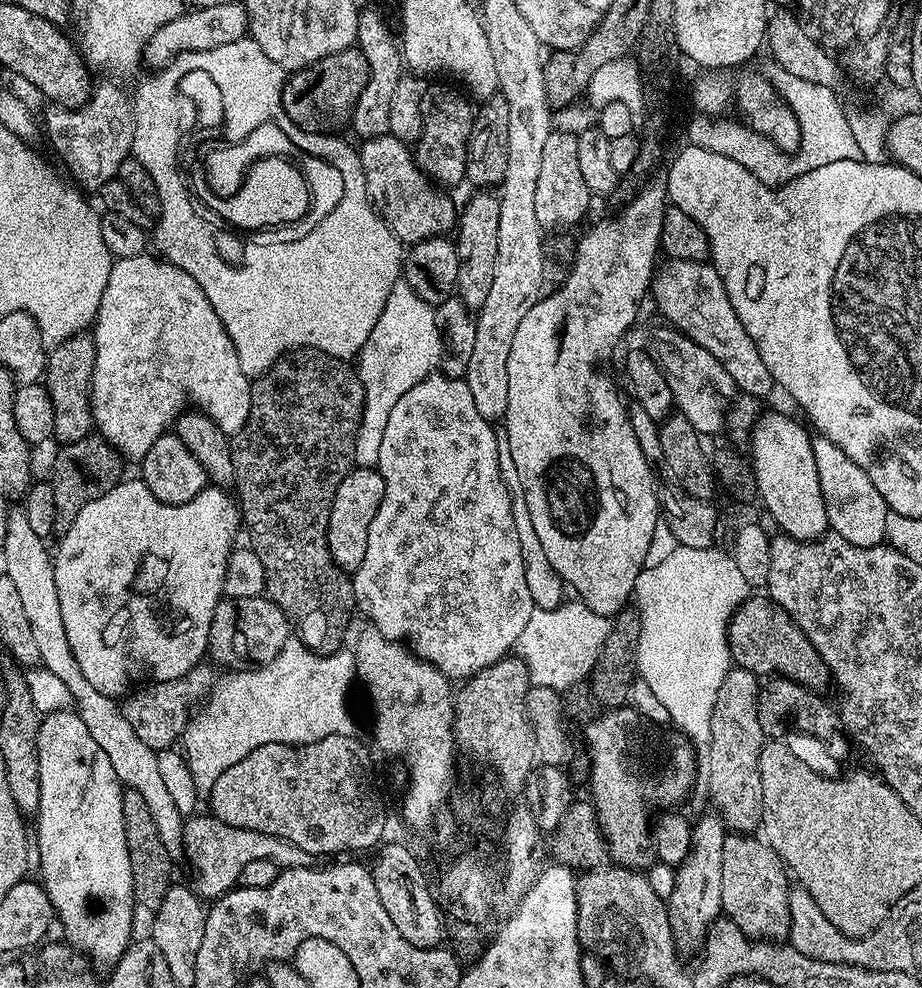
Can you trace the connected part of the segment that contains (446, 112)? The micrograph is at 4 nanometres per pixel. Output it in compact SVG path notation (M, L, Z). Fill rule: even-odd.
M432 82L425 87L422 94L422 130L420 137L414 141L414 155L424 175L437 185L448 186L444 184L456 184L465 179L466 150L473 115L473 101L459 87L448 82Z

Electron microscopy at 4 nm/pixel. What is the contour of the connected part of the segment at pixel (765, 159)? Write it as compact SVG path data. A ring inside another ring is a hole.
M776 68L773 73L770 81L779 99L793 112L801 130L800 147L794 154L781 151L771 140L747 123L739 124L738 121L726 120L727 118L701 119L701 124L696 124L689 130L688 136L692 139L689 141L695 147L714 150L714 154L726 154L726 158L734 158L734 162L746 166L746 170L750 170L754 178L769 186L787 184L796 176L818 170L818 166L826 166L830 162L861 159L858 144L854 142L850 132L848 112L840 105L833 89L818 86L818 82L794 78L794 74L786 74L786 70L781 68Z

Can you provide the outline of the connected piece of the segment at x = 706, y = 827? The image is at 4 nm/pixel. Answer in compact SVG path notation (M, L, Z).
M711 815L695 821L692 851L675 869L674 890L666 899L670 926L681 949L703 945L712 925L722 916L722 842L726 829L719 815Z

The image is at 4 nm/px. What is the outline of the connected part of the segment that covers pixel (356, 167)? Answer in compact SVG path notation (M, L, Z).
M245 38L238 42L230 42L226 46L214 46L214 50L202 50L201 52L184 52L183 55L177 56L174 60L176 67L170 72L170 78L165 80L144 80L136 88L136 96L132 100L132 117L134 118L134 138L132 139L131 155L136 157L138 162L142 162L142 166L146 166L146 171L150 173L150 178L154 178L154 186L158 186L158 198L160 199L160 210L156 224L156 236L154 232L154 248L163 259L170 261L174 266L178 266L182 270L186 270L186 274L190 274L190 278L194 278L194 282L198 282L198 286L202 286L202 290L206 294L206 298L210 298L210 306L214 306L214 310L218 314L218 318L222 322L222 326L226 330L226 334L230 334L230 342L234 342L234 350L238 354L238 366L242 366L245 376L249 378L259 378L276 365L276 361L284 355L285 352L293 351L297 348L316 348L320 352L325 352L331 356L339 356L341 360L351 361L353 357L360 351L360 347L366 342L366 338L370 338L370 330L374 330L374 322L378 322L378 314L382 314L382 306L386 306L386 298L390 298L392 288L402 276L402 245L396 239L394 233L389 230L379 214L376 213L372 206L372 201L368 198L366 190L366 178L362 174L362 162L360 161L360 153L355 147L351 148L344 140L339 140L339 135L325 134L322 132L304 132L300 136L305 147L312 148L310 154L315 152L324 152L324 156L332 156L332 160L336 160L338 171L342 175L342 194L338 198L338 206L334 206L334 210L330 210L330 214L326 214L326 218L322 218L322 222L318 222L318 226L314 226L314 230L310 230L310 234L306 234L306 238L300 238L298 242L284 243L284 248L276 246L264 246L260 248L260 272L252 272L252 268L248 268L248 272L228 272L228 268L224 268L224 264L220 264L220 256L216 256L216 252L212 252L212 239L208 236L207 228L200 224L200 220L196 220L196 216L192 216L192 208L188 208L189 202L192 200L184 200L184 196L180 196L180 188L176 188L176 172L172 172L172 152L176 148L176 92L173 80L180 80L179 67L182 65L191 65L193 68L208 68L208 72L212 72L212 76L216 76L217 94L222 96L224 100L224 108L227 109L227 128L228 136L232 138L232 142L236 141L236 136L244 136L244 132L248 132L248 128L256 128L260 125L260 120L264 120L264 116L272 116L272 112L284 112L284 108L280 105L282 98L282 90L284 89L284 81L286 73L284 69L278 66L278 62L274 62L262 50L262 46L258 46L252 39Z

